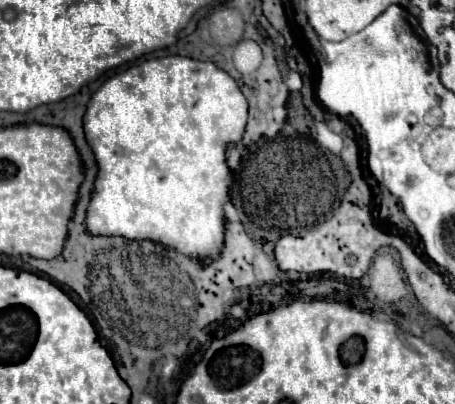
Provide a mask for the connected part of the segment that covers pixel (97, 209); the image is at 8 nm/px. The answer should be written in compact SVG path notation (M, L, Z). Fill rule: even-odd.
M166 56L166 58L146 60L144 64L132 66L128 70L112 76L110 80L106 80L102 84L102 88L90 98L86 114L84 114L84 134L86 134L86 140L88 140L90 150L94 154L94 160L98 164L98 174L96 174L96 182L92 188L92 198L90 198L90 204L86 208L86 232L90 236L122 236L122 238L134 240L134 242L148 240L148 242L160 244L164 248L172 248L178 254L186 254L190 260L200 262L200 264L206 264L210 260L218 258L222 248L224 248L224 224L226 224L224 206L230 200L228 190L230 190L230 182L232 182L232 174L230 174L230 168L226 164L226 146L230 142L242 140L246 122L248 122L246 96L242 94L236 80L212 62L202 62L202 60L184 58L184 56Z

